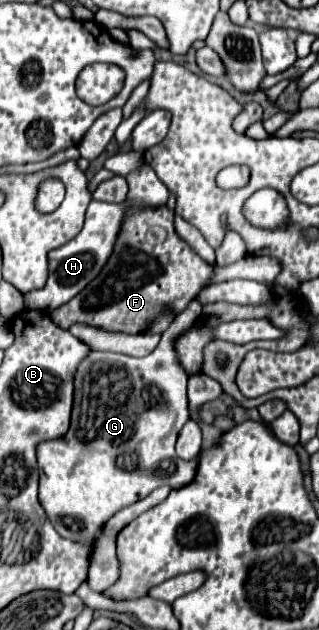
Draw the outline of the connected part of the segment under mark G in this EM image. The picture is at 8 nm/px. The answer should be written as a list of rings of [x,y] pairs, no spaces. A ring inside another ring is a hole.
[[[192,300],[188,308],[172,320],[156,350],[144,358],[90,350],[74,374],[70,430],[62,438],[44,440],[36,446],[40,474],[38,500],[54,530],[68,540],[80,542],[90,540],[94,532],[106,524],[106,532],[94,550],[90,566],[90,586],[94,590],[106,590],[120,578],[120,562],[112,540],[112,514],[122,506],[132,512],[134,508],[146,512],[166,500],[172,488],[188,484],[198,470],[200,456],[196,456],[194,462],[184,462],[174,452],[174,440],[186,420],[190,420],[186,396],[188,376],[176,354],[176,338],[192,328],[200,320],[200,314],[200,302]]]

